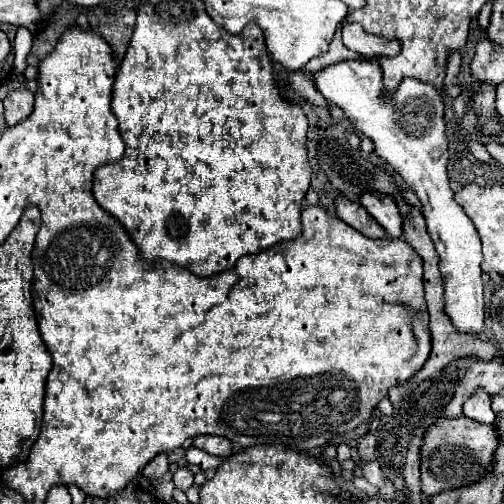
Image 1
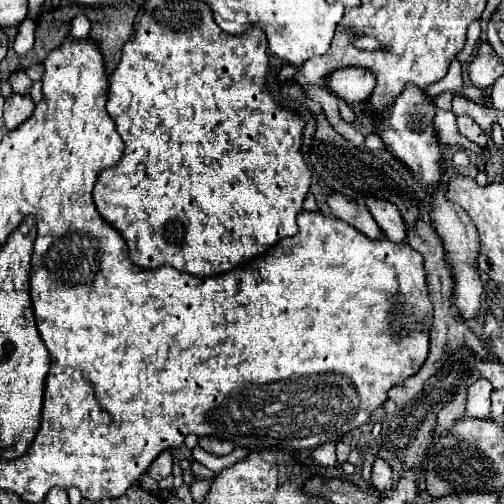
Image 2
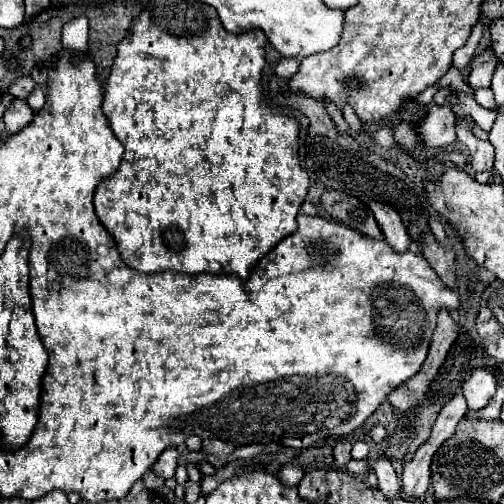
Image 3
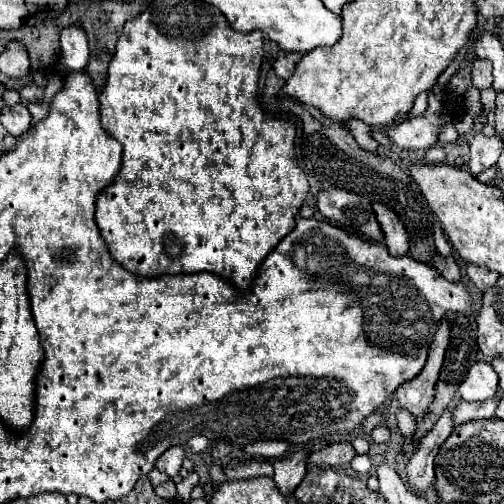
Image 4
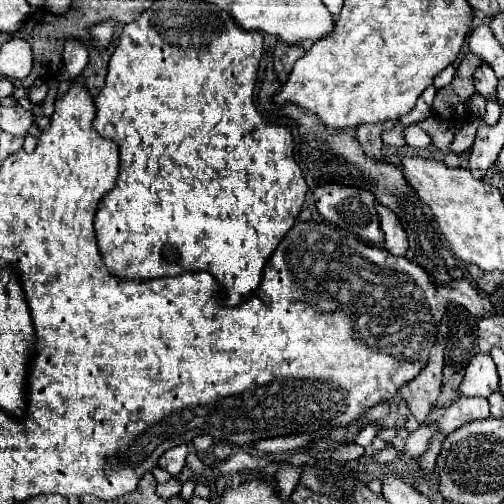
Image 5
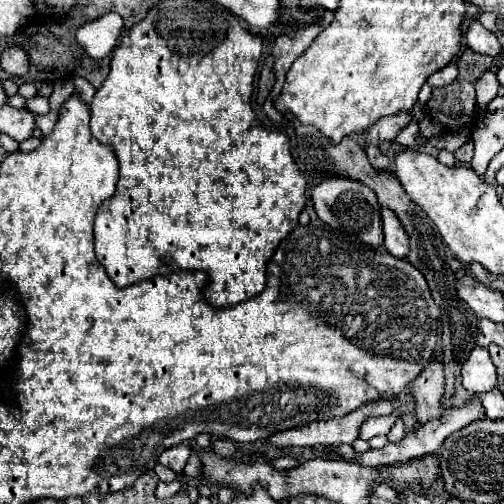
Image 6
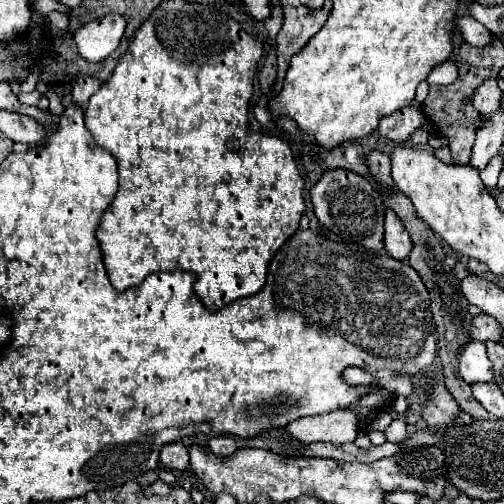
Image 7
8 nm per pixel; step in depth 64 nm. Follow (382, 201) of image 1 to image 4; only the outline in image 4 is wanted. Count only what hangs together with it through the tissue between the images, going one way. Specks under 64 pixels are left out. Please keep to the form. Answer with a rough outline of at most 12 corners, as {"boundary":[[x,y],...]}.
{"boundary":[[380,202],[372,210],[390,254],[408,252],[408,232],[400,218]]}

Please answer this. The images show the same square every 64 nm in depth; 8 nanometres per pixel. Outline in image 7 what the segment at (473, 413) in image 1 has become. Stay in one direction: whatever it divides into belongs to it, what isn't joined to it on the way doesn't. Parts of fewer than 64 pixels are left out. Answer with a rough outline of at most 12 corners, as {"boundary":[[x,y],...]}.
{"boundary":[[480,340],[460,354],[460,376],[468,386],[494,380]]}

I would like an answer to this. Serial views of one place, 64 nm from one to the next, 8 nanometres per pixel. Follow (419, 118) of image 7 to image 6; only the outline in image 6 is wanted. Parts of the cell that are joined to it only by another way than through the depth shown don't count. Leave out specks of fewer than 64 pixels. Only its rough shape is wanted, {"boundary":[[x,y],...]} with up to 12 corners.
{"boundary":[[410,112],[380,118],[364,132],[366,154],[376,168],[390,168],[378,142],[393,141]]}

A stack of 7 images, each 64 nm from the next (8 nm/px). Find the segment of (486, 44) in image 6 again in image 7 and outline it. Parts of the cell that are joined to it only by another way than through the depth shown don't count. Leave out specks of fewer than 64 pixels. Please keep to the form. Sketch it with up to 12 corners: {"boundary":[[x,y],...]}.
{"boundary":[[472,16],[456,18],[470,46],[490,46],[492,32]]}

